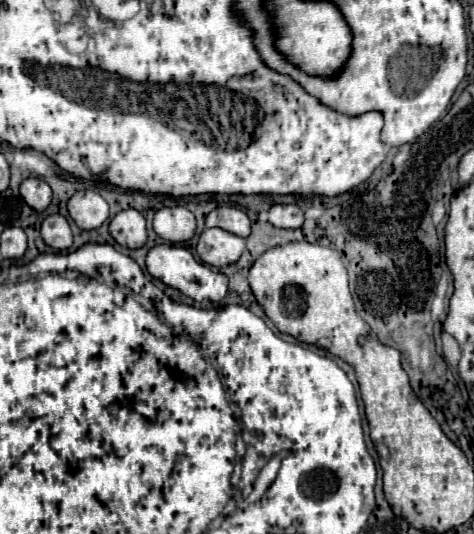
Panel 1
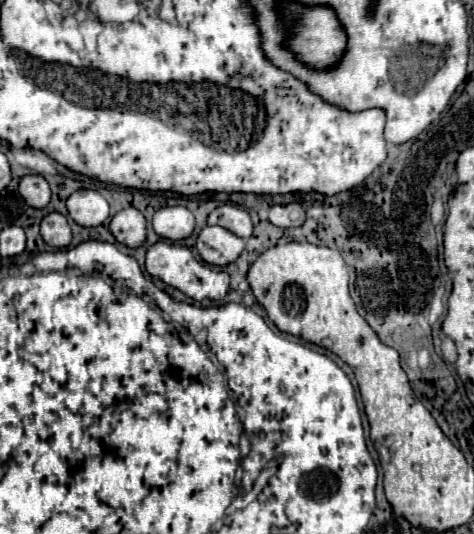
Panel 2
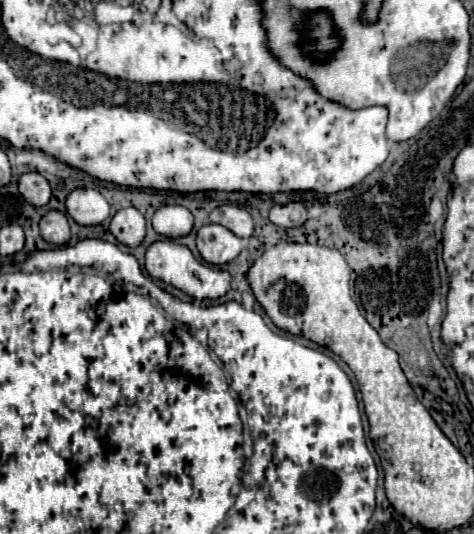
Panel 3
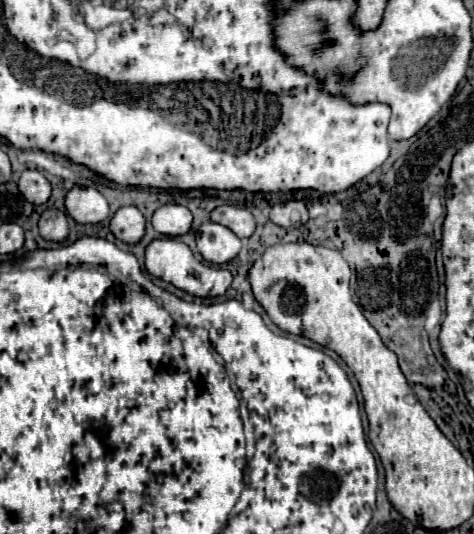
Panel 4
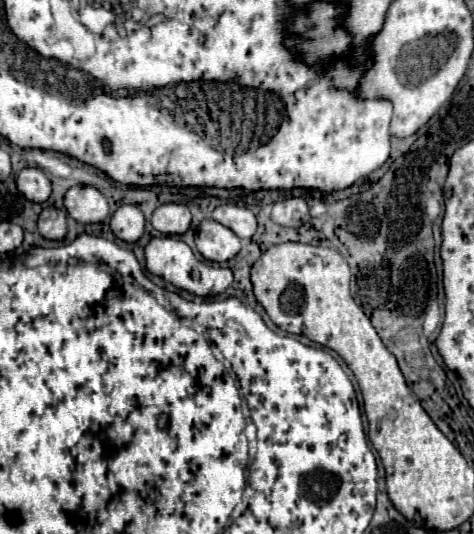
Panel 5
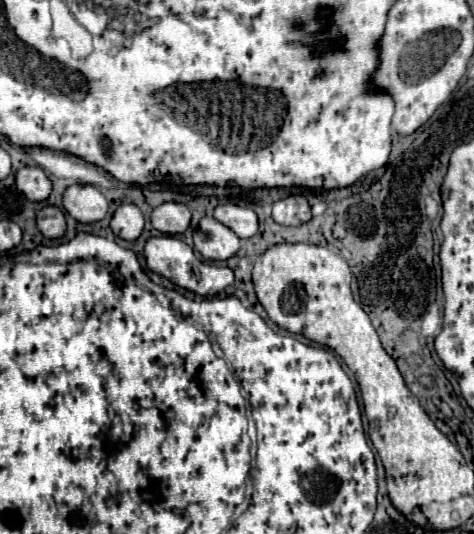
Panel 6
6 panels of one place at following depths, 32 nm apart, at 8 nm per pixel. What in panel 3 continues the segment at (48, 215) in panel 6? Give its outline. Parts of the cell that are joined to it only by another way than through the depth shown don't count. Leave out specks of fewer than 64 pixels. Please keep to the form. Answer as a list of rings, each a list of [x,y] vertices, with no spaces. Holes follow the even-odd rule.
[[[50,210],[42,220],[40,220],[40,234],[48,244],[54,246],[64,246],[70,240],[70,226],[68,220],[62,212]]]

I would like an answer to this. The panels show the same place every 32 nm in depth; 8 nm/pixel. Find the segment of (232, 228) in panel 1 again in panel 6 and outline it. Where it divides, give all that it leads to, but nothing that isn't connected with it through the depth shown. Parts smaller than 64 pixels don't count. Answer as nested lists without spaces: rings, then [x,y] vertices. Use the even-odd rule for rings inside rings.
[[[224,204],[214,210],[214,218],[228,226],[240,238],[252,238],[258,230],[258,218],[250,208],[236,204]]]

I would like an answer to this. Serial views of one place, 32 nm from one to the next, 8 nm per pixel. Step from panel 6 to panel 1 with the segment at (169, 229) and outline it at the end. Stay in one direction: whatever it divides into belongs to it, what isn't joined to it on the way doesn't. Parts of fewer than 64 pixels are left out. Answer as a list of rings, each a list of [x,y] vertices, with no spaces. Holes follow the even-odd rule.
[[[184,206],[162,208],[154,216],[154,232],[168,242],[188,242],[196,232],[196,218]]]

